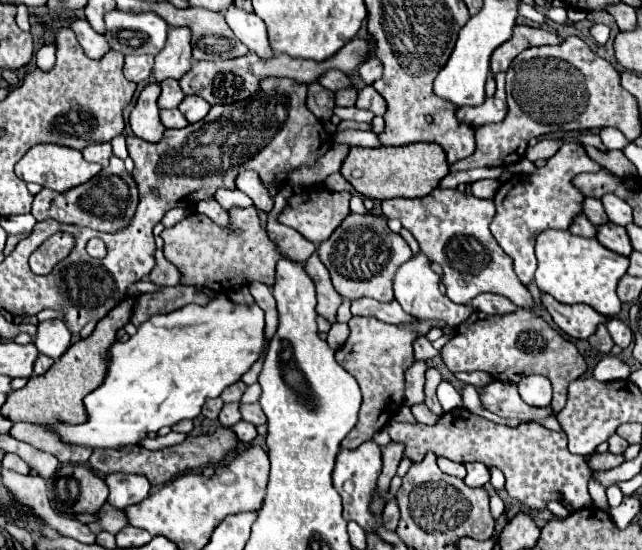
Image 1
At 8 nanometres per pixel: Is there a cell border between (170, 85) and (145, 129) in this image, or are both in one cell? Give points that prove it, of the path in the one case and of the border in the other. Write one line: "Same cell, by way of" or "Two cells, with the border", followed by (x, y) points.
Two cells, with the border (160, 84), (161, 95), (158, 99), (157, 104), (159, 105), (159, 108), (161, 110)

